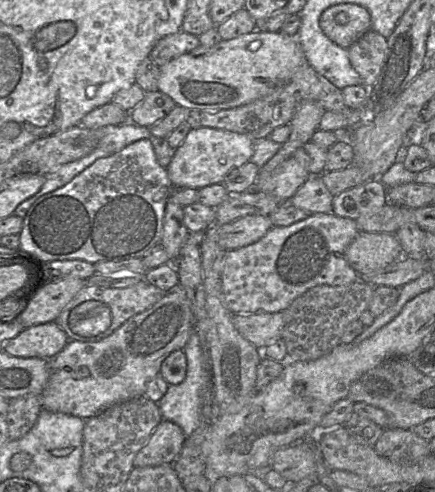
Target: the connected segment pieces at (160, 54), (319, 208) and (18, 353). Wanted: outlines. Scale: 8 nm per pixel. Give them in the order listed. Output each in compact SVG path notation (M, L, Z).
M178 31L161 38L151 50L149 57L156 66L161 68L171 60L192 51L199 45L198 36Z
M310 175L288 204L309 214L330 213L334 197L326 188L320 175Z
M48 322L25 328L15 338L7 341L2 351L20 358L50 360L60 353L68 342L64 330L56 322Z

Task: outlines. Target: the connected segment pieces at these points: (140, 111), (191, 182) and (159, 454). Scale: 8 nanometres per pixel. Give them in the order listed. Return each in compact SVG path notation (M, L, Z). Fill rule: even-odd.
M161 91L147 92L144 99L129 112L129 121L149 128L168 115L176 105L171 97Z
M209 127L191 128L181 145L175 149L166 170L173 187L199 190L220 184L231 170L249 162L253 153L254 140L247 135Z
M162 419L147 444L135 456L134 467L174 464L186 438L179 425Z

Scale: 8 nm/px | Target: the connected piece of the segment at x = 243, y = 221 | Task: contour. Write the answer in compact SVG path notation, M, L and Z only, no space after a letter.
M247 215L218 229L218 244L227 251L251 245L273 227L270 216Z

